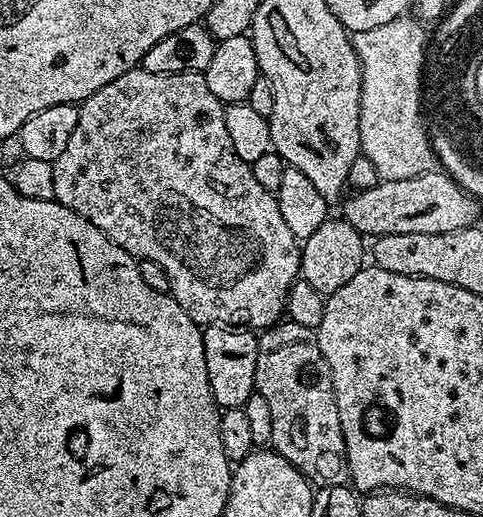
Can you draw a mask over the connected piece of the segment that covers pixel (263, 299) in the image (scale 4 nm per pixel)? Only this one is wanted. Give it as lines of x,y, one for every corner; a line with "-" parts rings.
143,67
130,68
121,78
113,78
101,90
97,90
88,100
78,105
79,117
73,135
65,145
61,158
53,162
53,190
55,199
69,210
81,214
97,230
101,230
117,246
121,246
135,257
136,261
148,260
157,262
169,274
169,295
175,299
177,306
193,318
200,326
208,324
226,324
228,326
246,326
251,330
266,330
282,321
287,311
287,295
293,282
300,279
299,253
300,241
295,239
293,230
281,218
281,206
276,193
265,190
257,178
253,178
250,164
237,158
237,150
233,150
233,141
229,138
229,129
225,127
225,105
219,101
217,94
209,90
206,75
201,72
150,72

